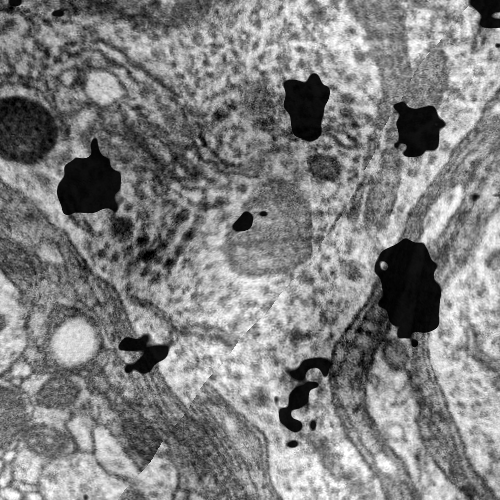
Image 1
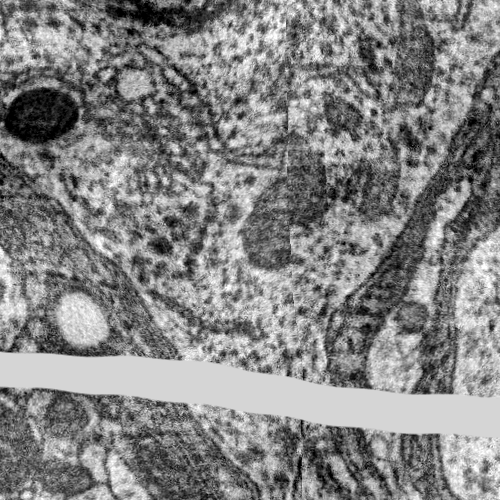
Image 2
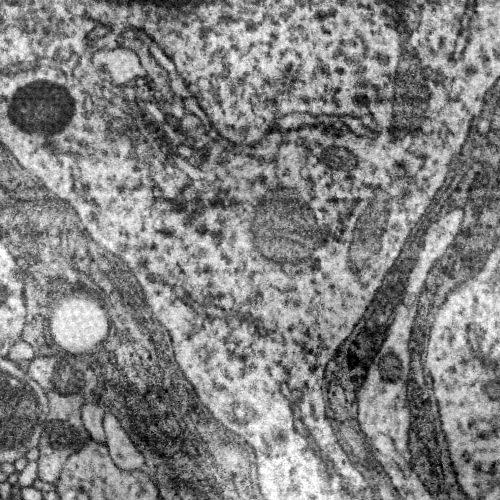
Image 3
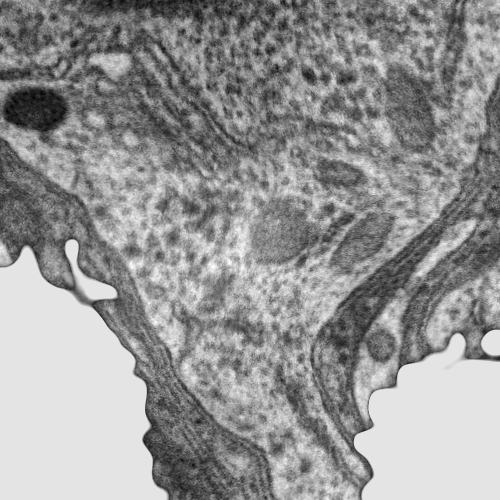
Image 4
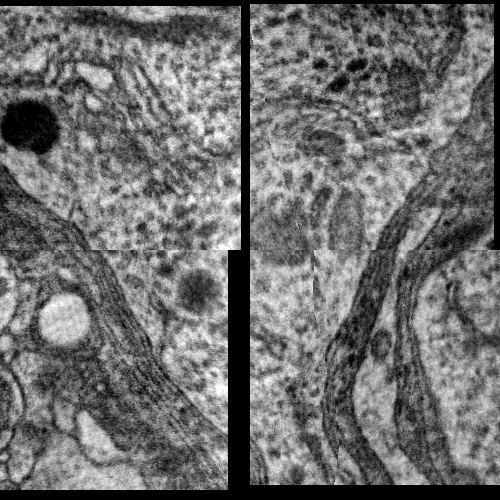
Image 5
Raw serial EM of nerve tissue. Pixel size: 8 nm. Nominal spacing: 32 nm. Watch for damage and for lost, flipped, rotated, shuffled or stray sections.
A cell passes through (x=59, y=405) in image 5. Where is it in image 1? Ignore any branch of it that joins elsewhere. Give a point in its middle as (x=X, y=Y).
(x=81, y=426)

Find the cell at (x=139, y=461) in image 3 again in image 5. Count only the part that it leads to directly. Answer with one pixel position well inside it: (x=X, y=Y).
(x=97, y=442)

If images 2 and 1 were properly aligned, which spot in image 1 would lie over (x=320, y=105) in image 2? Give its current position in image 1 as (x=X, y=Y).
(x=305, y=162)

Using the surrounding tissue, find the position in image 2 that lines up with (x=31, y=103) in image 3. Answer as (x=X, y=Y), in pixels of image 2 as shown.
(x=30, y=111)

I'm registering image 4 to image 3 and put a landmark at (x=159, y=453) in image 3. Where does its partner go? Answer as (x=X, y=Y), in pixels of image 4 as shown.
(x=163, y=459)

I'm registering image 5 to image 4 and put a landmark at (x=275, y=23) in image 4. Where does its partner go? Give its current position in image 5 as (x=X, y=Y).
(x=285, y=18)

